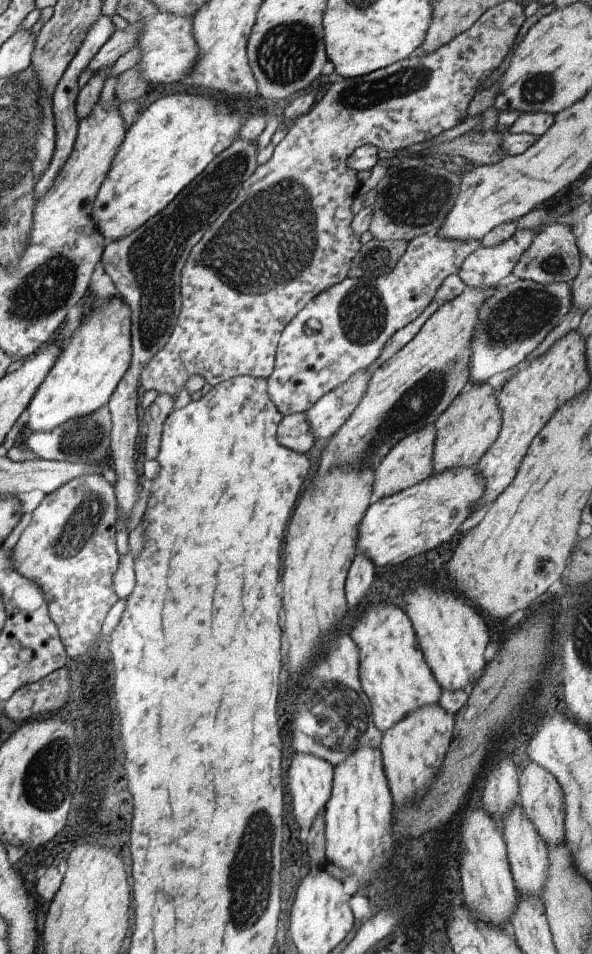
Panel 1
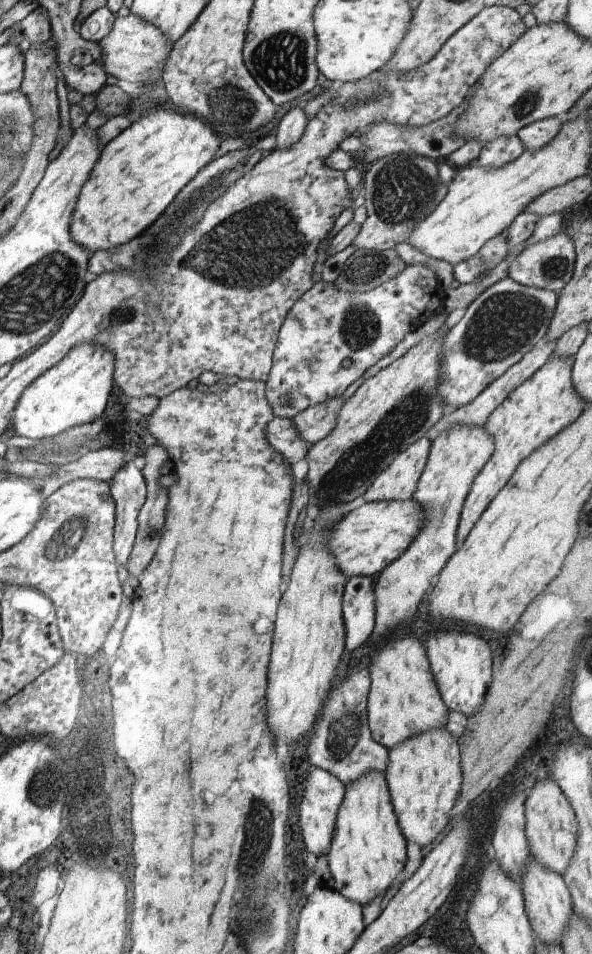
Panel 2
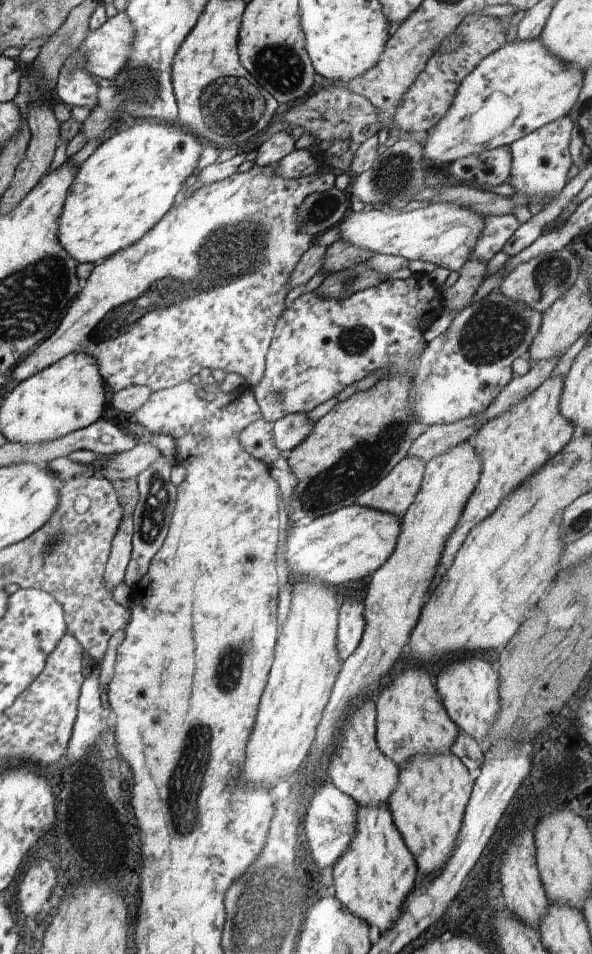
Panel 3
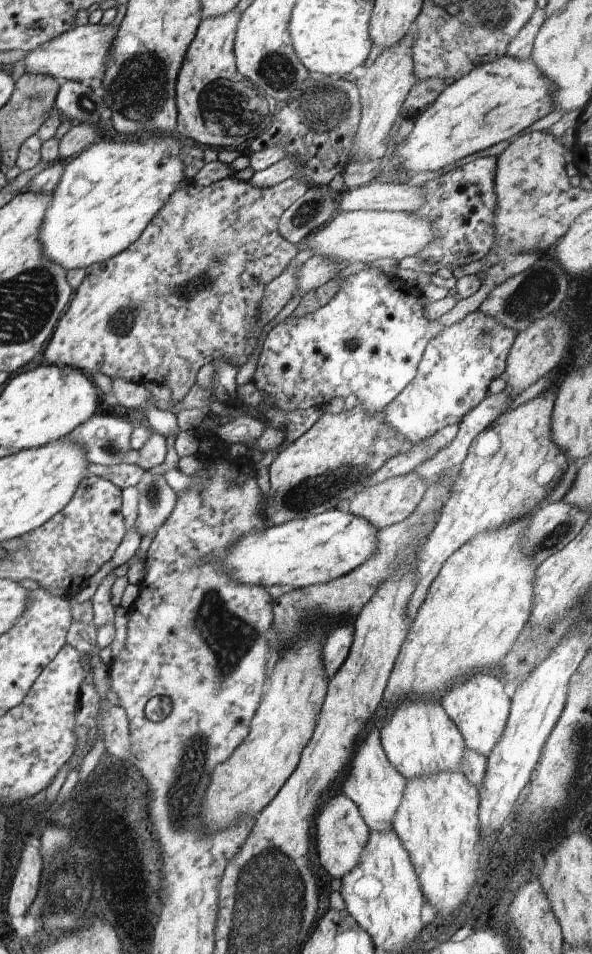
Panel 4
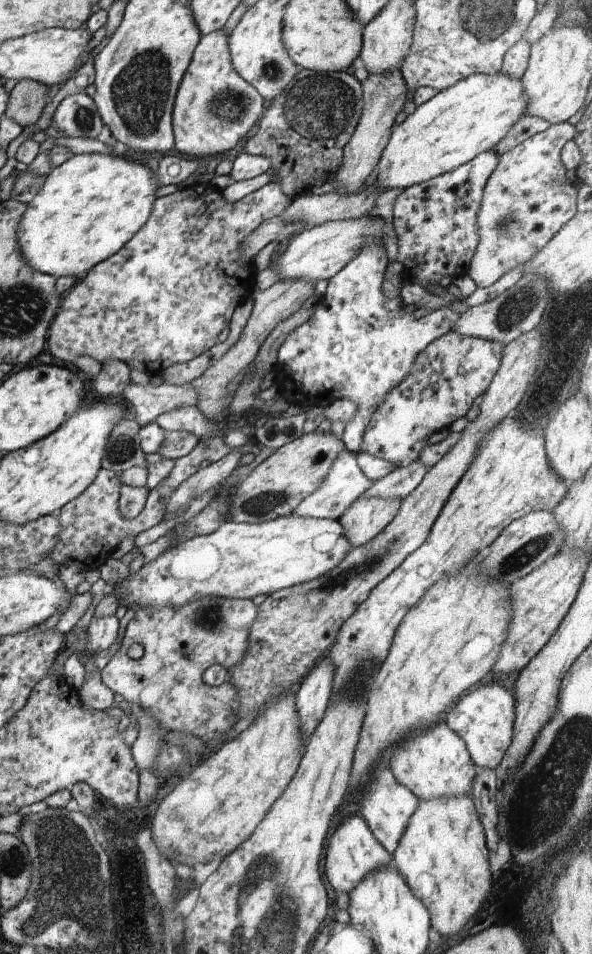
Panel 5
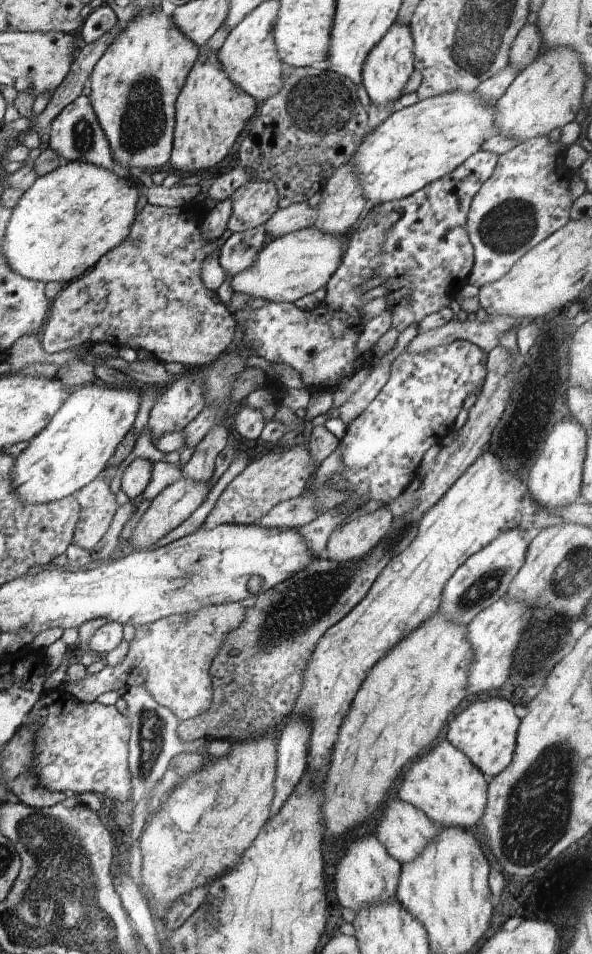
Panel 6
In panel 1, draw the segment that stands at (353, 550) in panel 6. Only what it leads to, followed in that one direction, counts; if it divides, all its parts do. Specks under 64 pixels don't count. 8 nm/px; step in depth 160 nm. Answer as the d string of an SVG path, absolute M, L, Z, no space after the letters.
M429 424L419 431L410 433L394 445L376 468L376 480L373 480L374 492L371 502L376 503L384 497L392 496L433 474L433 448L435 426Z

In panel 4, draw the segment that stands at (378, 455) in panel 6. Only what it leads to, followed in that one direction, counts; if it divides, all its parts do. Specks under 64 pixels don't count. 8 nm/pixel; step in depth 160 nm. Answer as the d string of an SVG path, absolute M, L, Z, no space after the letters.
M482 311L471 312L460 322L445 328L439 335L428 341L412 382L386 407L387 424L406 437L410 445L431 437L448 425L458 425L487 397L486 392L490 382L505 372L507 358L517 334L517 330L507 327L503 322Z

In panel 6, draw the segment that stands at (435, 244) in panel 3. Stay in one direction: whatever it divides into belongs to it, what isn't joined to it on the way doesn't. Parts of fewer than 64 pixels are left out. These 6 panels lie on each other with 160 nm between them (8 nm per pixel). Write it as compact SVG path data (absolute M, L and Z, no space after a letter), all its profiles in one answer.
M314 226L300 229L268 242L248 270L228 279L234 293L249 294L251 300L265 298L270 303L294 303L326 286L342 264L344 242L347 242L346 236L331 235Z

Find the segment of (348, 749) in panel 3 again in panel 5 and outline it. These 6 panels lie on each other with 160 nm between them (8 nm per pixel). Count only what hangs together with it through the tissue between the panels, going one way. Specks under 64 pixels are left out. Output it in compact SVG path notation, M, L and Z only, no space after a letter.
M384 766L372 772L370 780L364 786L364 796L360 800L359 814L370 827L372 834L380 841L380 844L390 855L396 850L397 842L401 840L409 818L417 809L417 796L399 783L390 767Z

